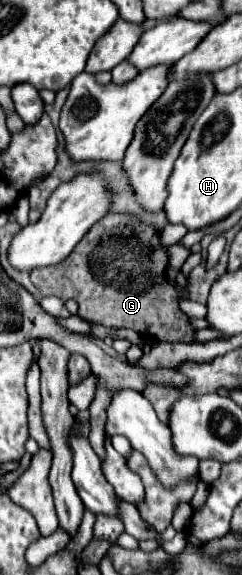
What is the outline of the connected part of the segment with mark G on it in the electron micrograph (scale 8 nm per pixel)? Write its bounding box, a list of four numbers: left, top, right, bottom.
[30,213,194,343]

